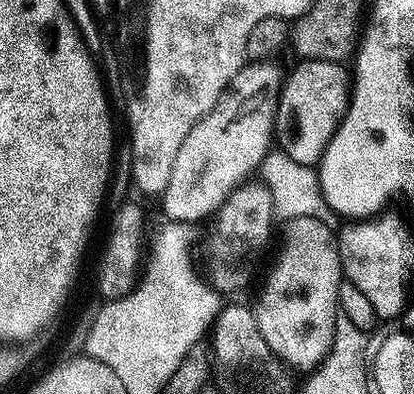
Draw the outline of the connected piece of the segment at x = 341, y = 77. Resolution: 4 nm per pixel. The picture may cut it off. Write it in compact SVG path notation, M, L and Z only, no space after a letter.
M300 59L299 65L292 70L291 73L286 73L285 79L282 81L279 90L279 105L275 108L275 131L273 133L274 139L277 141L278 151L283 152L289 158L293 158L293 162L301 162L302 164L310 164L312 166L318 165L319 161L323 158L323 151L329 146L329 142L333 138L333 134L337 130L337 126L343 120L343 115L347 112L347 106L351 102L351 86L353 83L352 77L347 72L344 65L340 62L325 62L324 60L305 60Z

